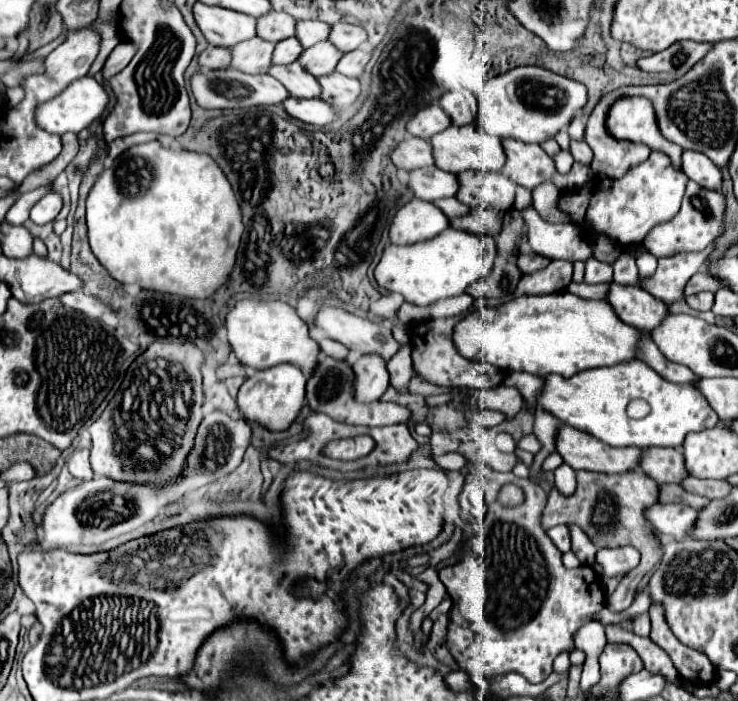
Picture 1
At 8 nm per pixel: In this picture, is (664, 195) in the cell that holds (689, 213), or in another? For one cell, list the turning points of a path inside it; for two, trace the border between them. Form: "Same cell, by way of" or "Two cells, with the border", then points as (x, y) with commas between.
Two cells, with the border (642, 244), (648, 233), (656, 225), (668, 222), (678, 214), (689, 180)

